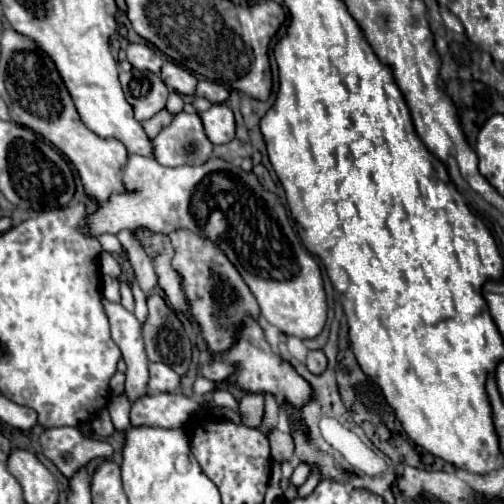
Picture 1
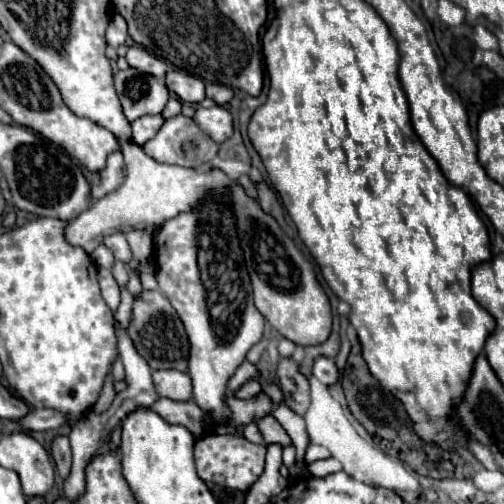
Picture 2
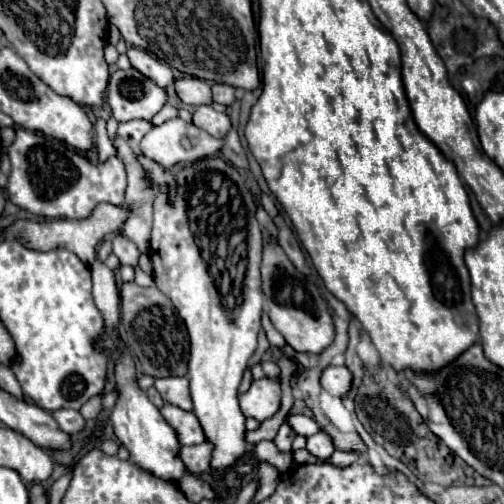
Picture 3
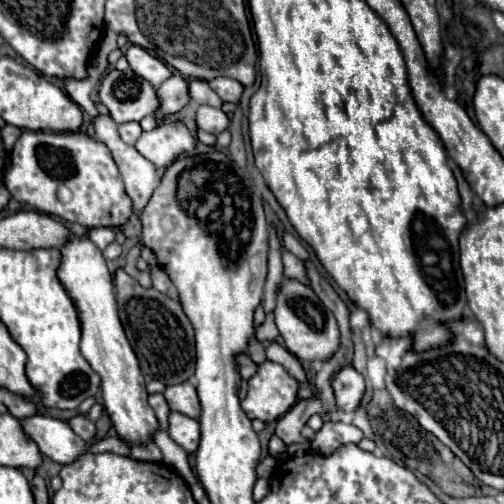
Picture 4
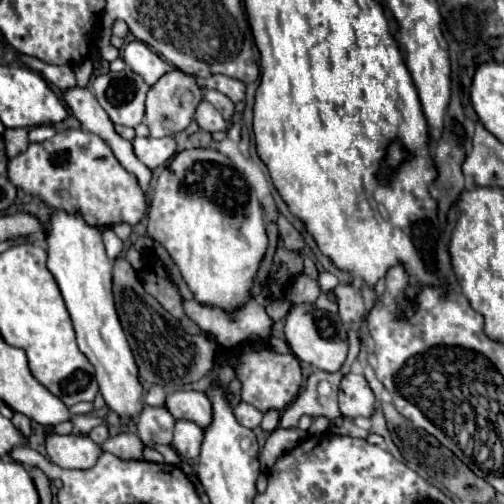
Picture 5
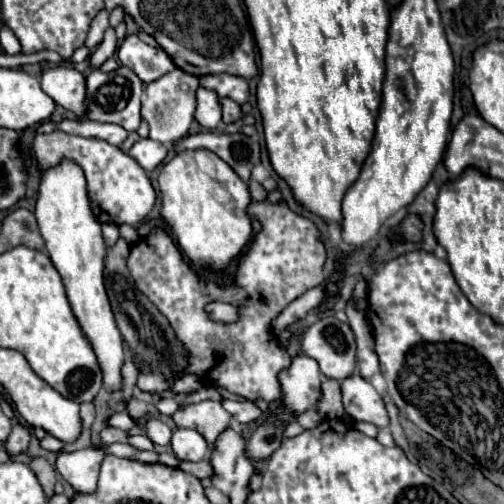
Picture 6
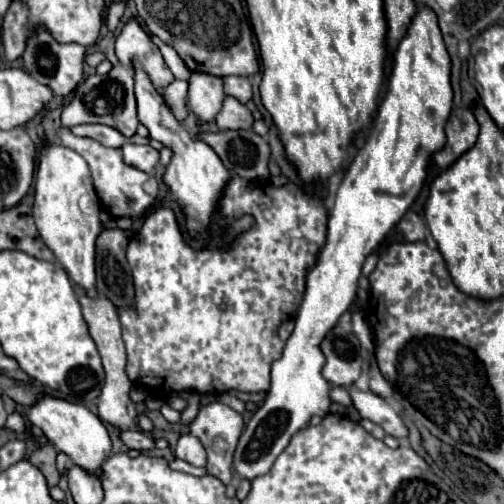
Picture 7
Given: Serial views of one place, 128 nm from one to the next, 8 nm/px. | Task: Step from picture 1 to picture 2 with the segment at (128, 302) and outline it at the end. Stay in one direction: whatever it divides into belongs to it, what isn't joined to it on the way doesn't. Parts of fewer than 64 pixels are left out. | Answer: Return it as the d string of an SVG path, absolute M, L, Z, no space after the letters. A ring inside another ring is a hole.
M116 262L116 264L112 266L112 276L116 278L118 286L124 288L124 286L128 284L128 278L130 278L130 268L128 268L126 264L122 264L122 262Z

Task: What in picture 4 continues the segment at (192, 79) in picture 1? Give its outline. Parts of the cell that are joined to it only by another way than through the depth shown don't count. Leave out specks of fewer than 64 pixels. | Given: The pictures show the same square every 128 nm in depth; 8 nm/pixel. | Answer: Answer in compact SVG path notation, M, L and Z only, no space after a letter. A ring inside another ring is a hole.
M190 80L188 82L188 96L194 104L208 104L208 106L214 106L214 108L222 106L222 100L208 86L206 80Z

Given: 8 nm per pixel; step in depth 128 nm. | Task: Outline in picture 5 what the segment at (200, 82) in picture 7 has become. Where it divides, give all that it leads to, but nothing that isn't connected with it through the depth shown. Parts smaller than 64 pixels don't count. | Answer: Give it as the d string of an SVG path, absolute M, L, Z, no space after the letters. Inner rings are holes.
M200 102L194 114L194 120L198 122L198 126L206 132L218 132L218 130L226 130L228 122L220 116L220 112L208 104L208 102Z

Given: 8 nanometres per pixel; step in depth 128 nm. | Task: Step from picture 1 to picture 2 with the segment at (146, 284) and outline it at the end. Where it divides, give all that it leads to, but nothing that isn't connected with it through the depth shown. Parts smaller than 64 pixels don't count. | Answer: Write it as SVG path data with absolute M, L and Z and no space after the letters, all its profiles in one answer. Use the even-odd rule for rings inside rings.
M132 230L126 234L126 240L130 244L134 262L144 264L152 254L152 236L148 236L146 232L140 232L140 230Z

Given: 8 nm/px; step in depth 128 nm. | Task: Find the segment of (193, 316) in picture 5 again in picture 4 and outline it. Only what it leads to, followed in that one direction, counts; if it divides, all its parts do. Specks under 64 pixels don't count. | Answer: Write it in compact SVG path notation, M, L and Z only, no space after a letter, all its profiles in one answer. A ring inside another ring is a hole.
M152 266L152 268L150 268L150 278L152 278L152 286L154 286L158 292L166 294L166 296L172 298L172 300L174 300L174 298L178 300L174 284L168 280L168 276L166 276L158 266Z

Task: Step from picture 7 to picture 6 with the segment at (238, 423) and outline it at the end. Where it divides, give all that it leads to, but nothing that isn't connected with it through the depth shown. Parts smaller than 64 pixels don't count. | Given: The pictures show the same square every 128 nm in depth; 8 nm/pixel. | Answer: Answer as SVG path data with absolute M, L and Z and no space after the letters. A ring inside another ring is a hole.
M202 400L196 404L182 404L172 416L178 428L192 428L198 430L210 448L214 446L216 436L230 426L230 414L222 408L220 402ZM200 460L200 462L180 462L178 468L184 470L184 472L192 472L200 480L212 476L212 468L210 468L210 462L208 460Z

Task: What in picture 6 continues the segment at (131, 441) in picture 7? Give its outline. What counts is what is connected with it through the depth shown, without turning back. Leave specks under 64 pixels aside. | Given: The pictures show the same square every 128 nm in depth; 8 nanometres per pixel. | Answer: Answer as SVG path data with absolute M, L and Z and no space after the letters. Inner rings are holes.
M104 428L104 430L100 432L100 440L102 440L104 444L112 444L112 442L126 442L126 436L128 436L128 432L118 430L118 428Z

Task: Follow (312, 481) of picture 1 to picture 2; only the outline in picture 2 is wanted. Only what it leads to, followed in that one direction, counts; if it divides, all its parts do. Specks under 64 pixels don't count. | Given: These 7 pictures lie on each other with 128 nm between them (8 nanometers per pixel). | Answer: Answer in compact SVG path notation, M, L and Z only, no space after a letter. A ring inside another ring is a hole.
M326 458L326 460L312 462L312 464L308 466L308 470L310 470L310 474L312 474L314 478L324 478L324 476L328 476L328 474L332 474L332 472L340 472L340 470L342 470L342 464L340 464L336 458Z

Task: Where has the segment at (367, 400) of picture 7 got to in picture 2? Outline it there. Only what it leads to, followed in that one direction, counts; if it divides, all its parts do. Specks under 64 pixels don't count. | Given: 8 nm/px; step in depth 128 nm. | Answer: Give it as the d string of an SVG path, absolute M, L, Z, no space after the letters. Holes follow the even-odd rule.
M318 356L314 360L314 366L312 366L312 376L322 382L324 386L328 384L334 384L338 380L338 370L336 370L336 364L332 358L326 358L326 356Z

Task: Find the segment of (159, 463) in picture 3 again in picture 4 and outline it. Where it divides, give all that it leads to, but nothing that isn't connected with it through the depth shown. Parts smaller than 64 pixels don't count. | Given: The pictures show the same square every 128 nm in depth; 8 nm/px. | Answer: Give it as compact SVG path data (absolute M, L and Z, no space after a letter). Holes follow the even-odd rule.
M74 236L62 248L62 256L64 256L64 262L58 270L58 278L62 280L64 288L76 302L80 322L82 322L80 350L82 350L82 356L88 360L88 364L102 378L104 408L106 408L118 436L124 442L144 446L154 438L160 424L158 424L154 410L148 404L148 392L146 392L144 376L140 372L140 364L124 336L124 328L120 324L118 312L116 312L114 284L112 284L112 276L106 268L106 260L104 260L102 252L94 246L92 240L78 238L78 236Z

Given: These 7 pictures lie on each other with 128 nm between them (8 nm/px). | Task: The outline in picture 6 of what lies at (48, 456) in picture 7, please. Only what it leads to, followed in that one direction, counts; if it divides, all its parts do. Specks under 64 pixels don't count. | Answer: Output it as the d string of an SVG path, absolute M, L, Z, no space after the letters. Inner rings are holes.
M32 458L30 460L30 468L36 474L46 498L54 496L54 484L56 484L56 472L54 468L44 460L44 458Z

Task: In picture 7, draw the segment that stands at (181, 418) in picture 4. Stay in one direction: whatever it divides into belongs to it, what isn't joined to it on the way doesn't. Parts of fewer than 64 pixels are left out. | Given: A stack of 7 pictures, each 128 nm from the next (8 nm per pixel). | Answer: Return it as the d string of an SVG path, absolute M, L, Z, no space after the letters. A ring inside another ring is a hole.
M182 434L178 444L176 444L176 450L174 450L176 458L182 458L186 460L188 464L192 466L204 466L206 464L206 452L204 452L204 446L200 444L200 440L192 434Z

